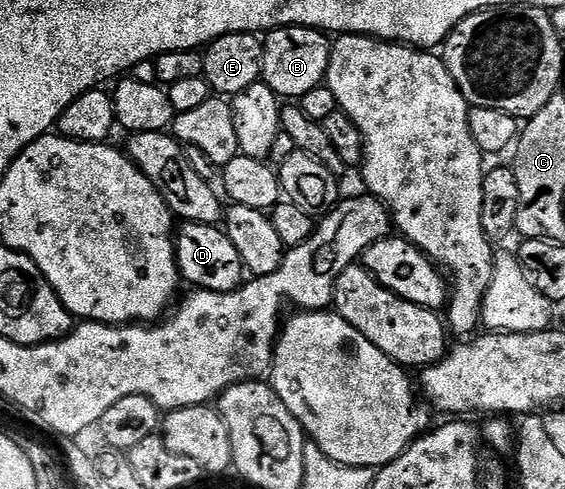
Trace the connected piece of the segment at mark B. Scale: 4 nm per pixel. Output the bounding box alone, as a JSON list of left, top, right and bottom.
[262,25,331,99]

